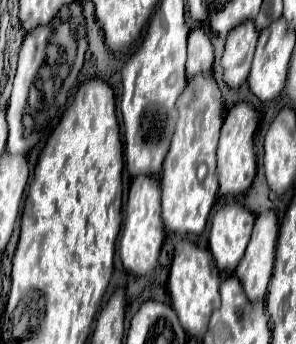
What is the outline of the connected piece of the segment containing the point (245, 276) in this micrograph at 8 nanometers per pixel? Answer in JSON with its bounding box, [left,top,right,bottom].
[235,211,278,301]

